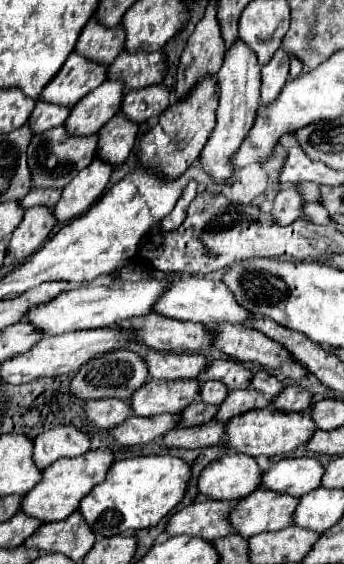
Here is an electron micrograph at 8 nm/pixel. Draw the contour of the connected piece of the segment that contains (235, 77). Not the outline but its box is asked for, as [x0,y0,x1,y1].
[199,38,261,184]

